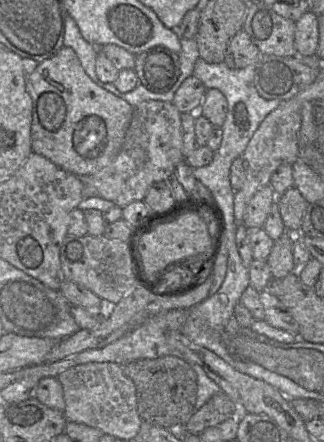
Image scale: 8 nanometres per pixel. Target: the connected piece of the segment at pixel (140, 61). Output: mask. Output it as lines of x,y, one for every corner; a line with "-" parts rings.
155,47
135,55
133,68
138,83
154,93
168,92
180,75
178,53

